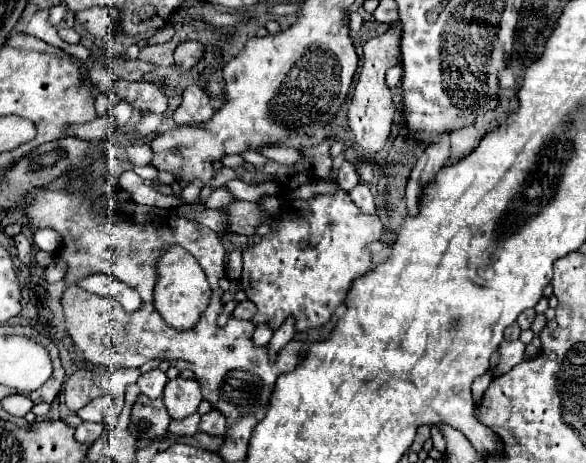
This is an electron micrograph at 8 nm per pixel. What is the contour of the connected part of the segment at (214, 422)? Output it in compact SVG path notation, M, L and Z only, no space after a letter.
M211 410L201 416L199 430L209 436L225 436L225 418L219 410Z

